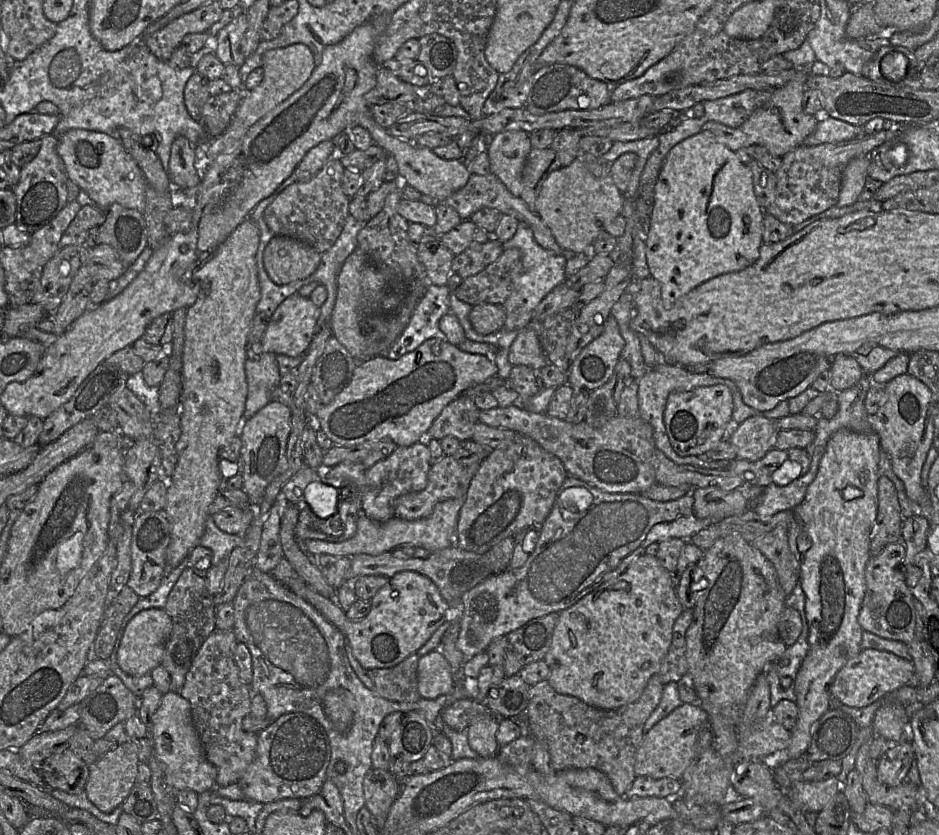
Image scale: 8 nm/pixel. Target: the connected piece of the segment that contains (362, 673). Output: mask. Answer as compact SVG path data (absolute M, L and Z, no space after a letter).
M345 637L345 652L360 681L377 695L396 702L416 702L421 696L417 689L417 668L420 656L415 652L391 668L366 669L353 656Z

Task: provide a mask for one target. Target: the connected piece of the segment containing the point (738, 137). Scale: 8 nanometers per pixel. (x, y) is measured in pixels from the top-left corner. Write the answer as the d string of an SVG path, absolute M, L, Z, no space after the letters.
M810 67L798 70L792 80L776 89L770 100L758 106L741 126L731 128L719 122L708 121L702 126L701 131L710 131L720 143L734 152L743 147L758 145L766 148L772 156L782 158L803 144L815 130L820 117L805 113L802 107L803 92L806 90L805 83L809 75L811 75Z

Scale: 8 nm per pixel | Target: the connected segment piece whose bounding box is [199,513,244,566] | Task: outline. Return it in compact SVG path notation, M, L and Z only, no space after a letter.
M208 513L205 532L199 541L199 545L212 551L212 565L229 558L232 550L244 545L243 536L228 534L221 531L215 524L213 517Z

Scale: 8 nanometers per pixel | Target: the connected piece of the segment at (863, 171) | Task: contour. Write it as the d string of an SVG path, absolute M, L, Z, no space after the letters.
M868 155L859 156L848 163L844 170L837 207L849 206L859 200L868 177L869 165Z

